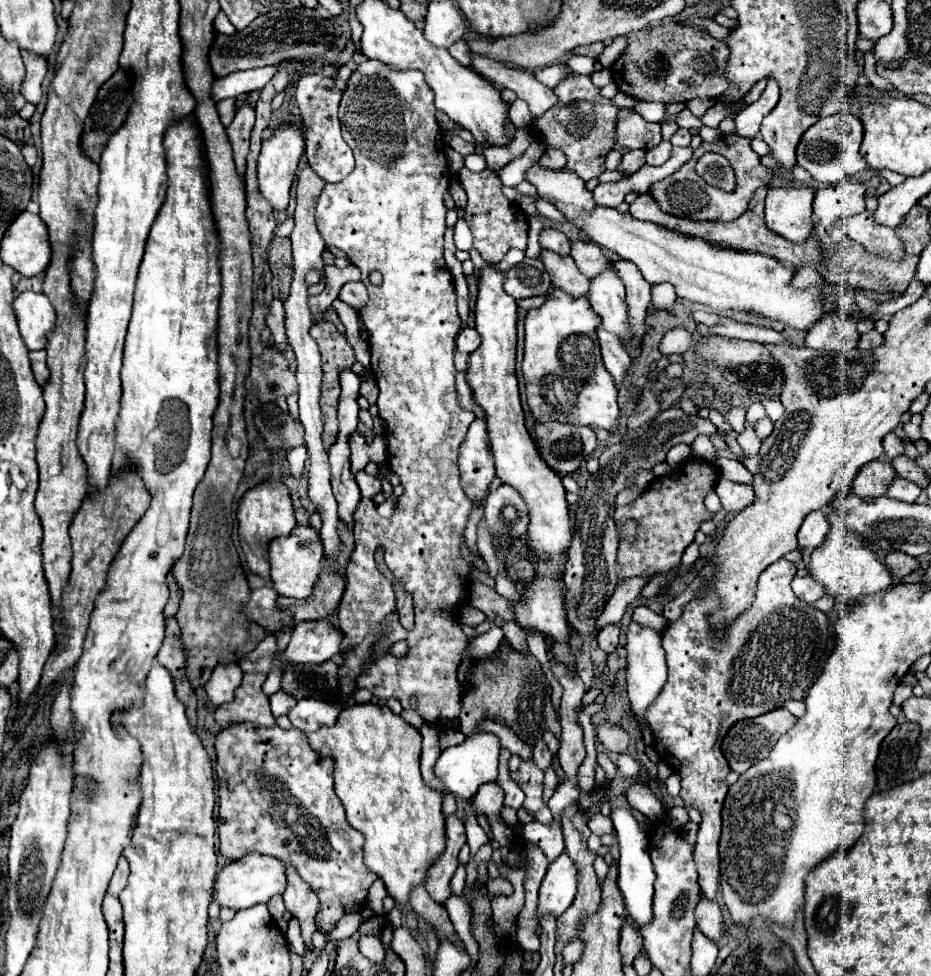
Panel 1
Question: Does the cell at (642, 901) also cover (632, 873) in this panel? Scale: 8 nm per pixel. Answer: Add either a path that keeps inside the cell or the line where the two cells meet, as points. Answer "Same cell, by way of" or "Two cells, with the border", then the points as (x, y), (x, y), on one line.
Same cell, by way of (639, 885)

